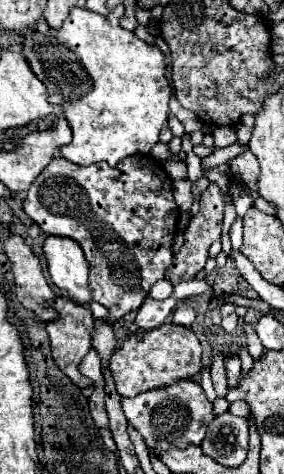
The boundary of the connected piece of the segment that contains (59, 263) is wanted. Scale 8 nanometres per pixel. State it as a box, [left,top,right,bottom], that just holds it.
[43,236,91,304]

